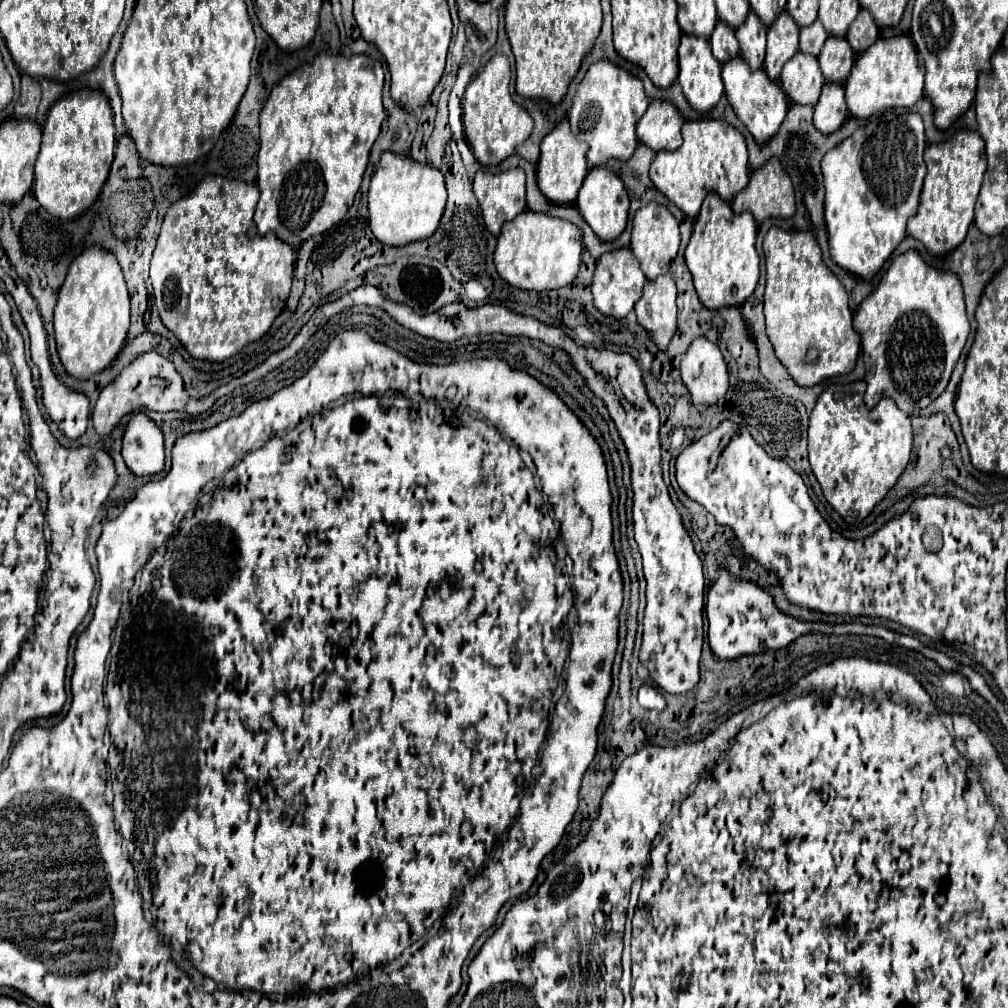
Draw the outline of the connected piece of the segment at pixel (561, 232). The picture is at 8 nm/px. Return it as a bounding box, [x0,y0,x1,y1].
[494,209,584,291]

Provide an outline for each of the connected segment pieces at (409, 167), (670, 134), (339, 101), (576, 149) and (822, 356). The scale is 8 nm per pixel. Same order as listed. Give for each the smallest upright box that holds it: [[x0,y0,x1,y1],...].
[[368,151,446,247],[636,99,684,151],[254,51,384,249],[536,119,588,205],[764,227,860,387]]

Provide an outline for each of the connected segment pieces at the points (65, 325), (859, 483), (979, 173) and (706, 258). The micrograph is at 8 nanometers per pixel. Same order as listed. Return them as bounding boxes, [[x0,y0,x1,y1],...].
[[54,245,130,379],[808,381,912,523],[908,129,986,255],[686,193,760,309]]

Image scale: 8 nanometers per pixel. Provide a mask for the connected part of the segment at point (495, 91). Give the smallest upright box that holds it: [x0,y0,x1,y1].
[462,55,532,165]

